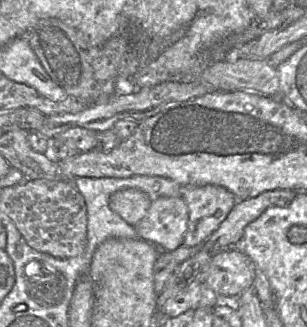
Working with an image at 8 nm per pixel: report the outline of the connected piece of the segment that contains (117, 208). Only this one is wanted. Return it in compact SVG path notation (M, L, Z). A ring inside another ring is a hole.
M132 188L117 191L109 198L111 210L132 227L145 216L150 203L145 193Z

